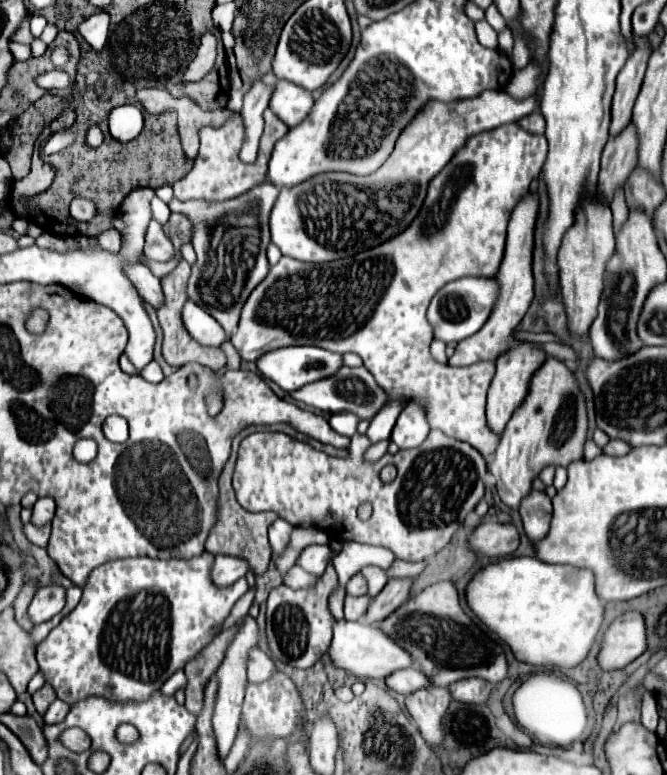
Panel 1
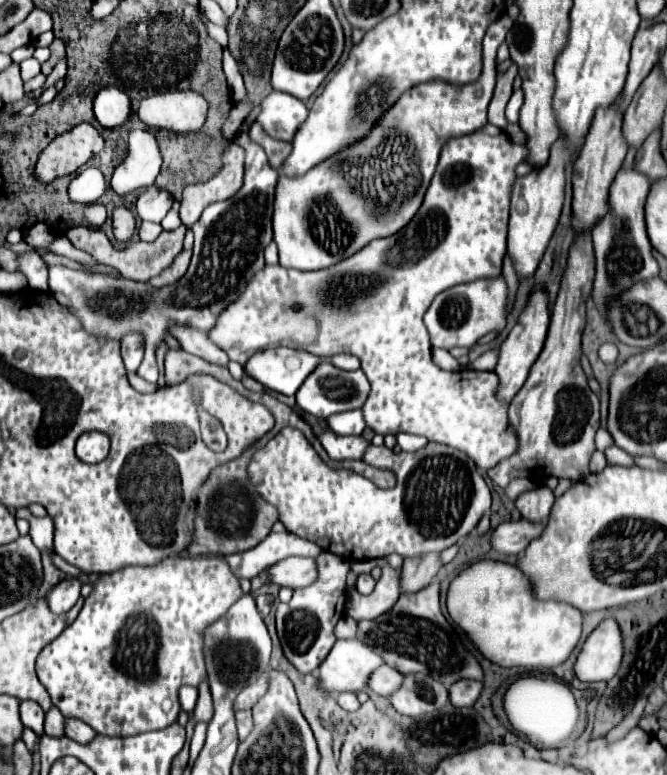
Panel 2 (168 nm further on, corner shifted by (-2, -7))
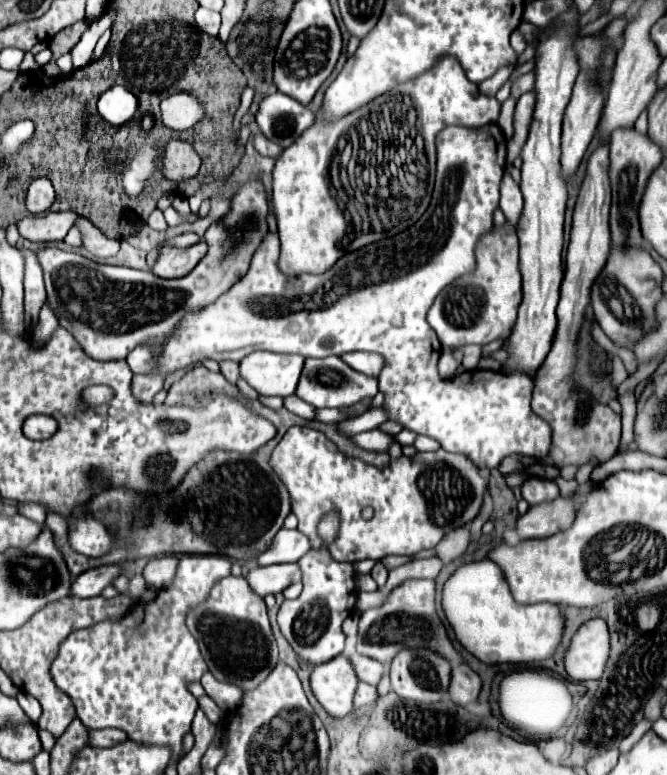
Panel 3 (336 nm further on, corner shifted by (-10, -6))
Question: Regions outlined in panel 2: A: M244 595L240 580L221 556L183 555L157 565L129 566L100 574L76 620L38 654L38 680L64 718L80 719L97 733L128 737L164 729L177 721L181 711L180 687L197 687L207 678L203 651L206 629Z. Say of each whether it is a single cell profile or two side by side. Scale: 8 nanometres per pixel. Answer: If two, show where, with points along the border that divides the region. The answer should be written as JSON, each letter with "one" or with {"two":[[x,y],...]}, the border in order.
{"A":"one"}

